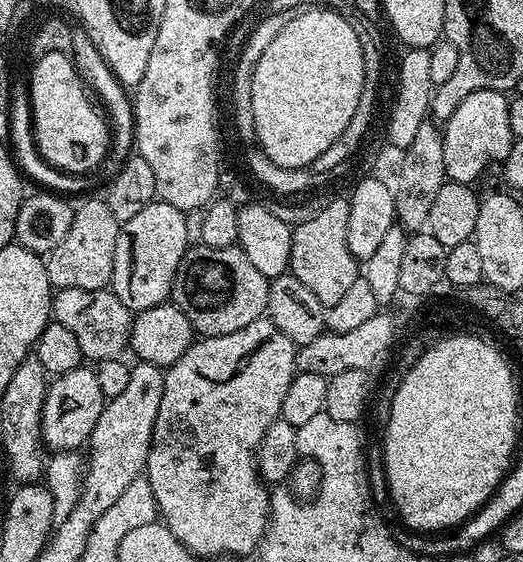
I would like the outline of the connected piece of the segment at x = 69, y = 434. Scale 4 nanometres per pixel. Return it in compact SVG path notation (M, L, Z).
M83 364L80 366L77 366L76 369L74 369L72 372L64 372L63 374L57 375L47 385L46 388L46 395L44 396L44 408L42 409L42 441L45 443L47 447L50 446L52 449L54 449L54 452L74 452L77 451L79 448L77 446L85 447L87 443L90 441L90 433L92 432L92 428L96 428L96 420L100 420L100 412L103 410L103 408L106 406L107 399L105 396L102 395L100 392L100 380L96 380L96 376L94 375L94 370L91 369L89 365Z

